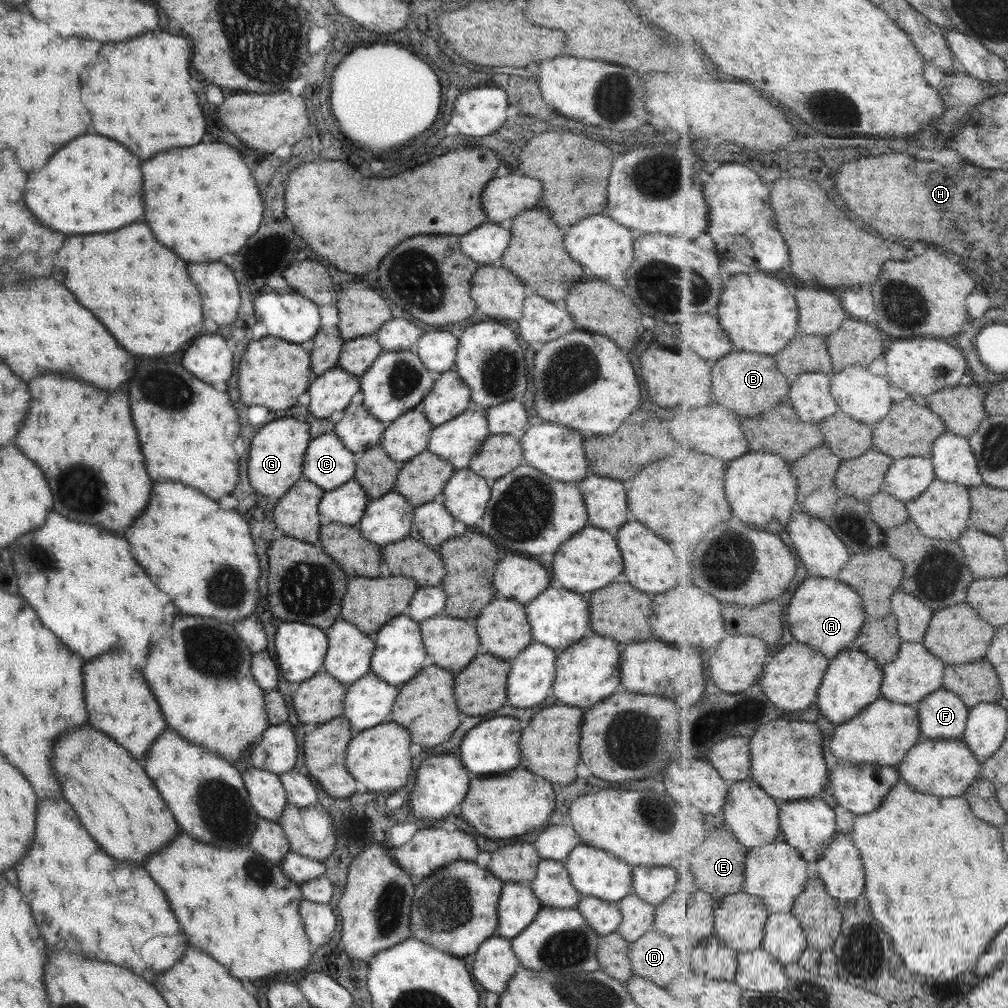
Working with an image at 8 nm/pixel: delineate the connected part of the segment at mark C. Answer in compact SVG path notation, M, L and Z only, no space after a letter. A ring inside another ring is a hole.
M333 433L310 439L302 462L302 478L323 492L353 480L356 454L349 452Z

